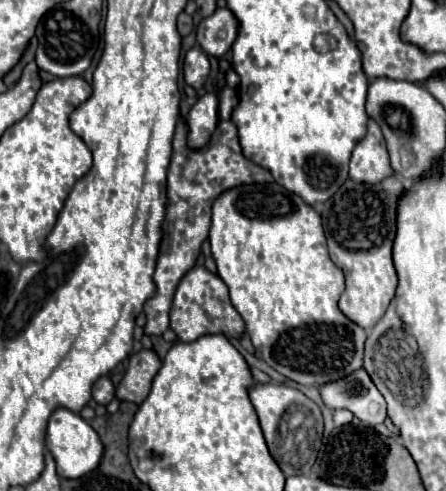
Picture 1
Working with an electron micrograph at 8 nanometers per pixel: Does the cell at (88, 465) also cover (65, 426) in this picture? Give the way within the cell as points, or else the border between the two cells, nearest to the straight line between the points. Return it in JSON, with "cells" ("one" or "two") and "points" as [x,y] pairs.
{"cells":"one","points":[[70,448]]}

